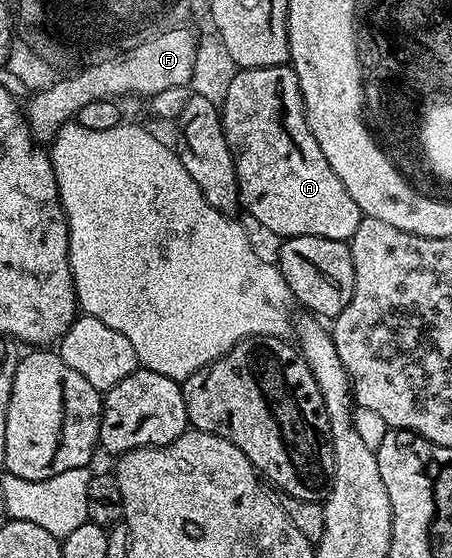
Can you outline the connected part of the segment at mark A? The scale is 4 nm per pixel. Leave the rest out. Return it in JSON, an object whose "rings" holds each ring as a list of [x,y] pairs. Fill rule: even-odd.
{"rings":[[[292,65],[238,69],[219,109],[225,139],[237,161],[237,197],[243,210],[245,206],[246,212],[263,229],[278,234],[281,240],[295,236],[323,236],[327,240],[348,242],[355,228],[359,228],[363,215],[359,204],[351,200],[351,192],[343,188],[343,180],[335,176],[335,168],[327,164],[323,148],[319,148],[315,136],[311,136],[299,80]]]}

